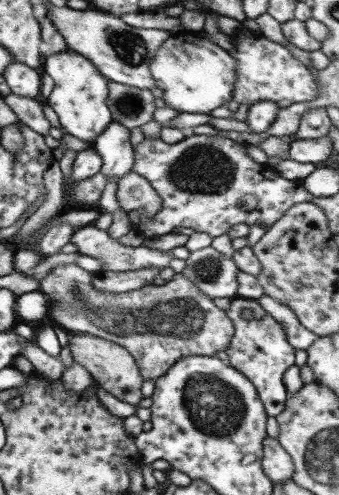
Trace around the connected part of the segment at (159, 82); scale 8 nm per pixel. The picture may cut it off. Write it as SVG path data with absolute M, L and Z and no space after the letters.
M182 30L177 35L170 35L155 52L149 71L155 86L162 89L167 107L179 113L211 114L233 98L235 59L228 51L199 33Z

